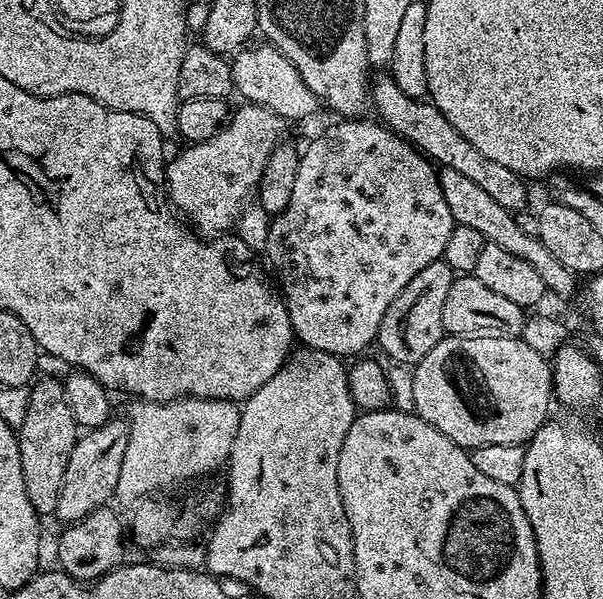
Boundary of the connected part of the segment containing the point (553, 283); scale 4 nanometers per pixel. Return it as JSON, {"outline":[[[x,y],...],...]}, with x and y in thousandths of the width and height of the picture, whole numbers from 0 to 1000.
{"outline":[[[730,280],[726,292],[731,326],[738,326],[738,339],[745,339],[745,352],[756,376],[784,379],[801,394],[806,407],[831,412],[844,419],[844,426],[857,426],[857,432],[871,432],[871,439],[877,439],[877,446],[884,446],[884,452],[897,459],[897,472],[904,472],[909,491],[922,489],[927,496],[952,492],[957,459],[944,452],[944,446],[937,446],[937,439],[930,439],[930,432],[924,432],[924,426],[917,426],[917,419],[910,419],[910,412],[904,412],[904,406],[897,406],[894,396],[869,387],[857,372],[854,357],[837,352],[831,339],[823,339],[799,312],[791,312],[791,306],[784,306],[773,292],[738,280]]]}

